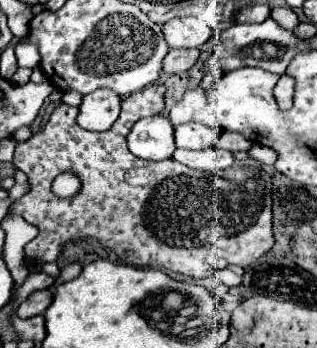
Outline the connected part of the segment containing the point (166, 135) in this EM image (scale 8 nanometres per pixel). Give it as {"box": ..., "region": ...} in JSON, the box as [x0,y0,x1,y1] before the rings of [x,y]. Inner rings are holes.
{"box":[127,115,177,161],"region":[[[167,115],[143,117],[129,131],[127,145],[135,157],[151,161],[167,159],[177,149],[173,129],[175,127]],[[133,135],[139,139],[139,143],[133,143]]]}

